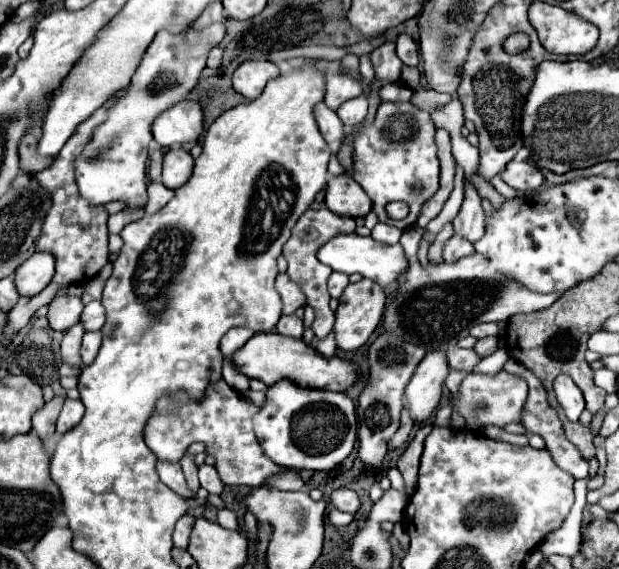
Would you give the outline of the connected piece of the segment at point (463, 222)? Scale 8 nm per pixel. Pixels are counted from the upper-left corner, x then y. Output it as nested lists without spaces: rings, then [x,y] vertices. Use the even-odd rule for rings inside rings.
[[[465,185],[465,201],[459,215],[453,219],[453,235],[465,237],[467,241],[479,241],[485,233],[485,215],[481,209],[481,197],[471,185]]]

